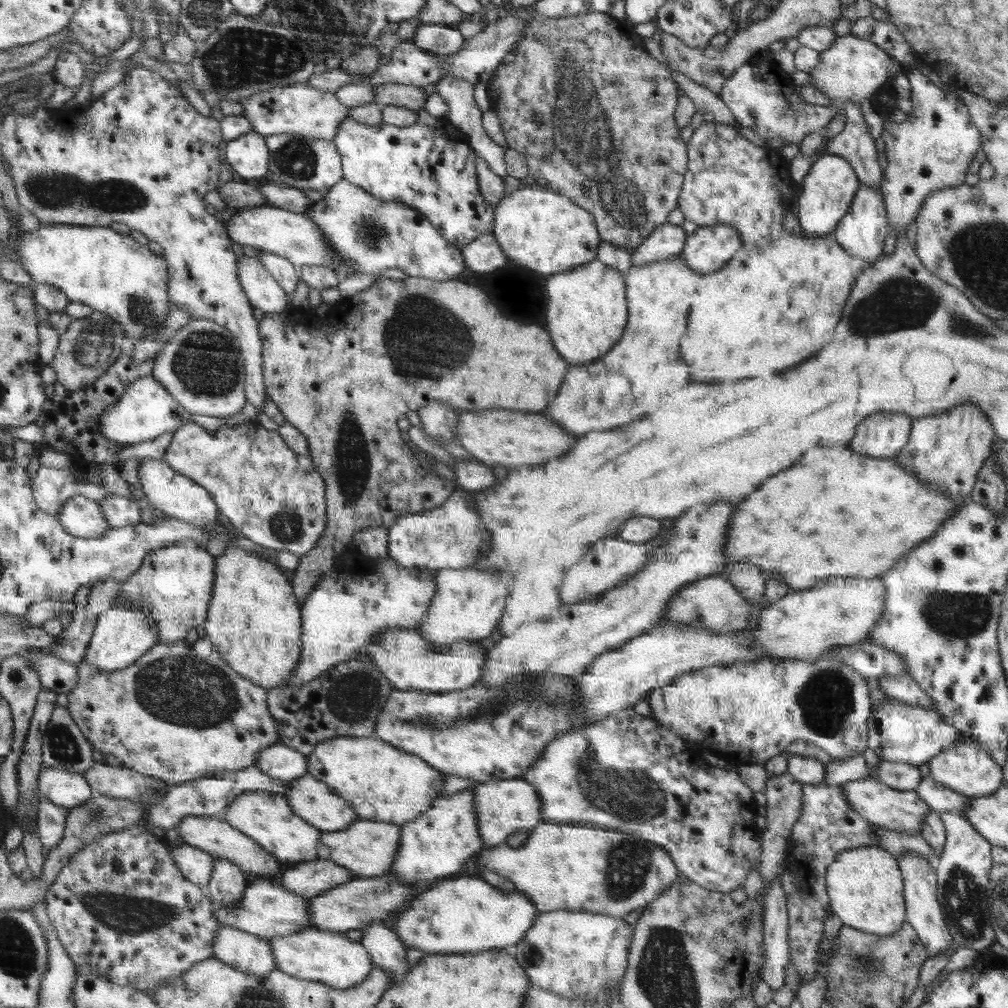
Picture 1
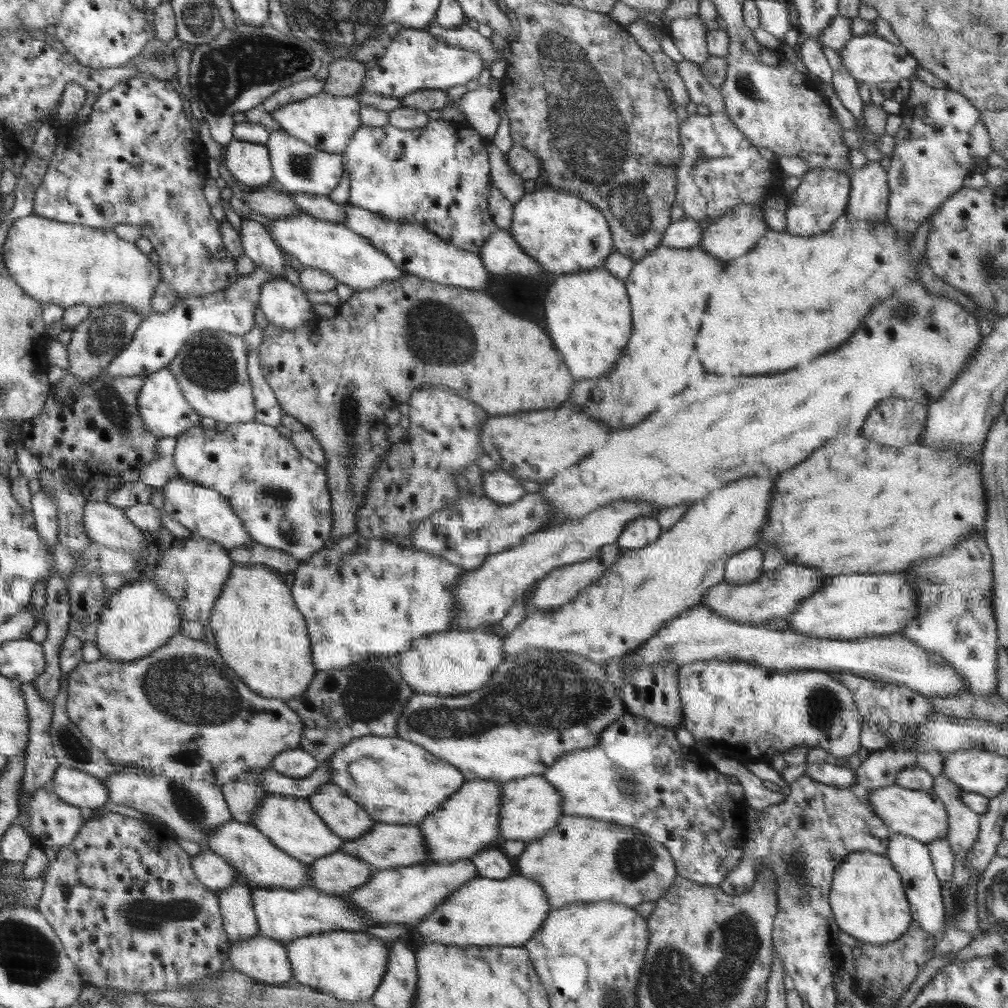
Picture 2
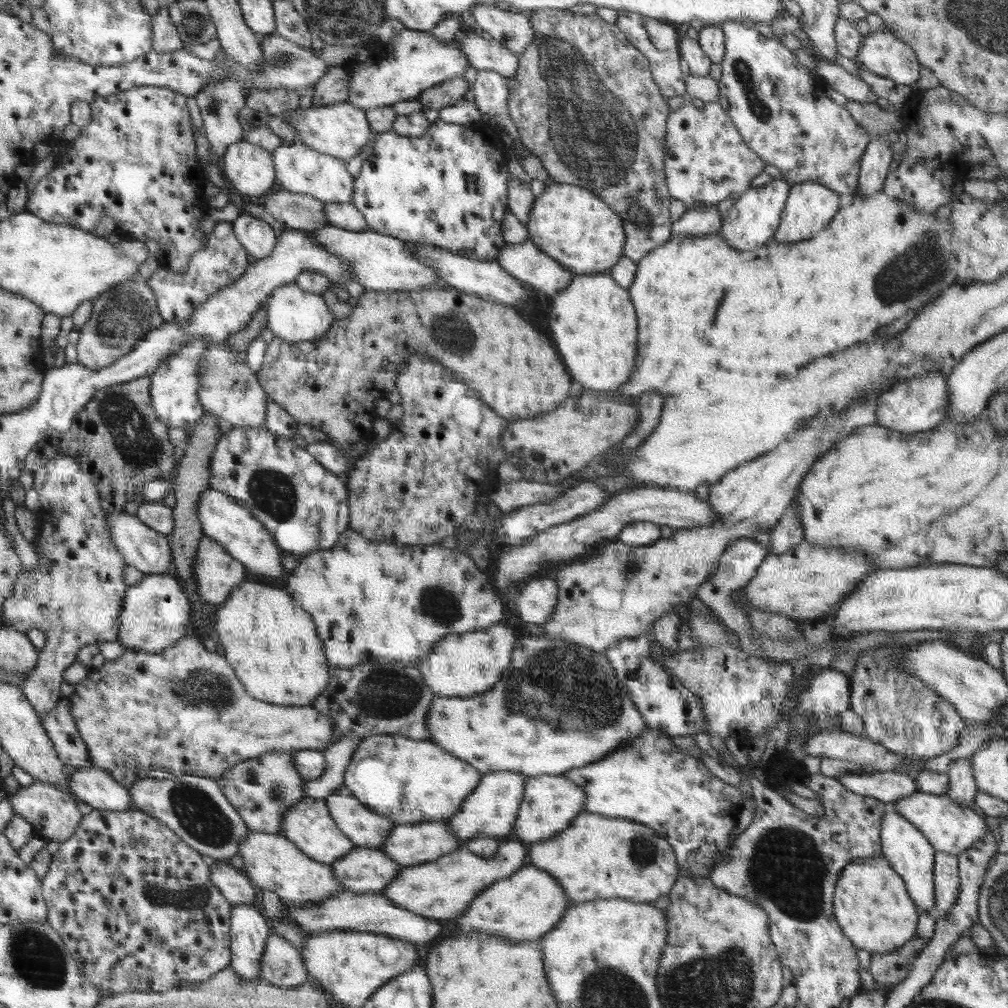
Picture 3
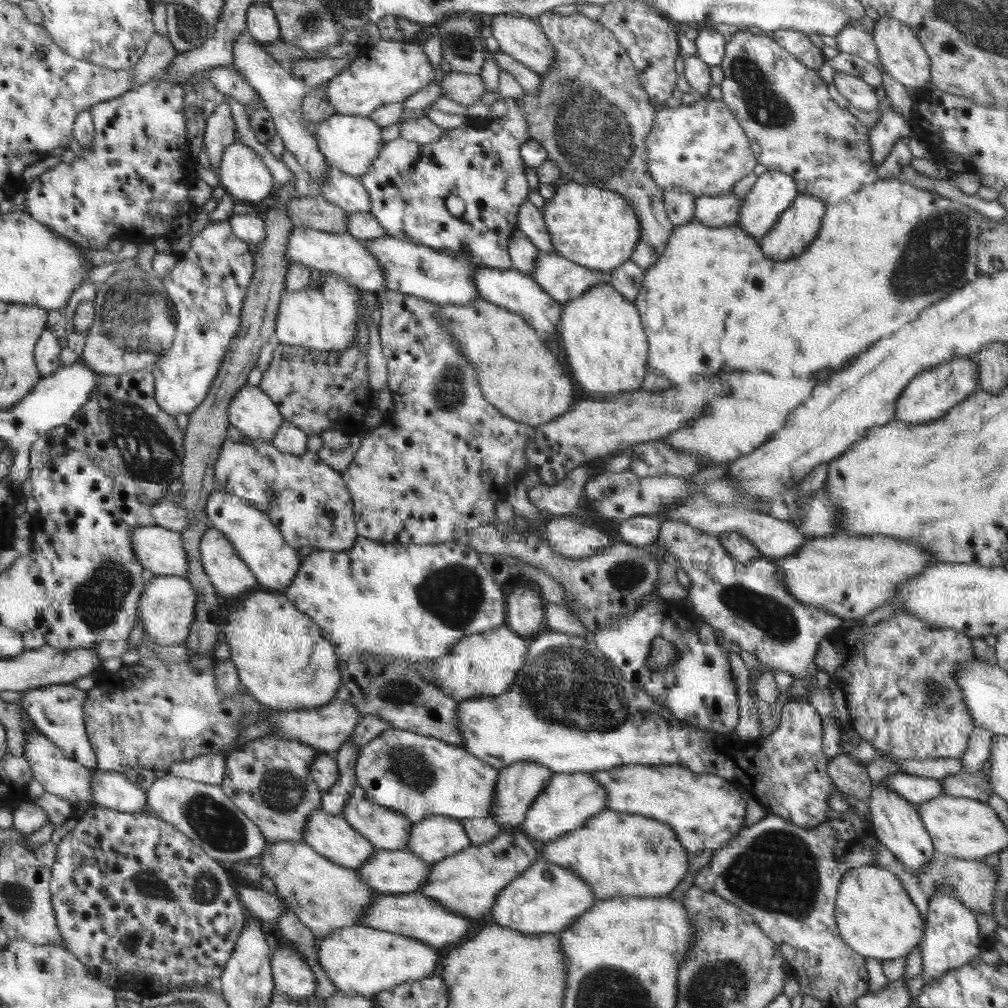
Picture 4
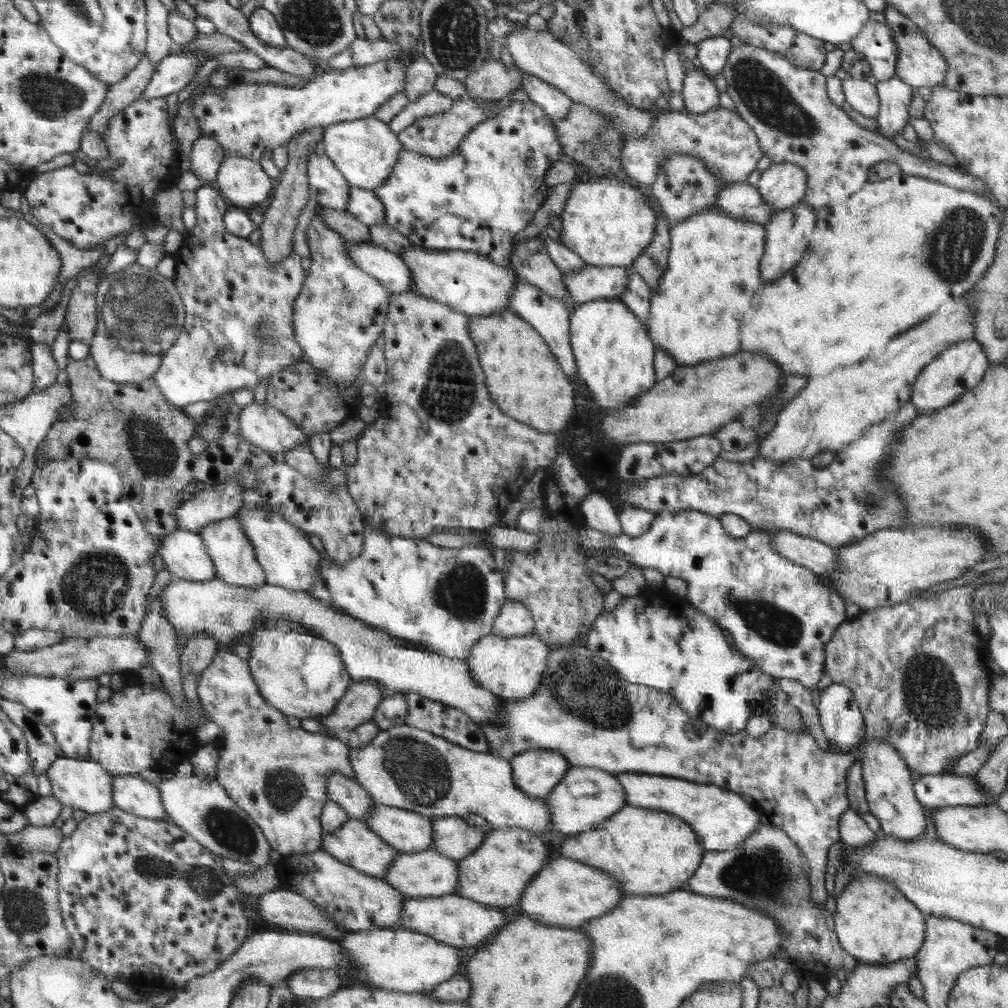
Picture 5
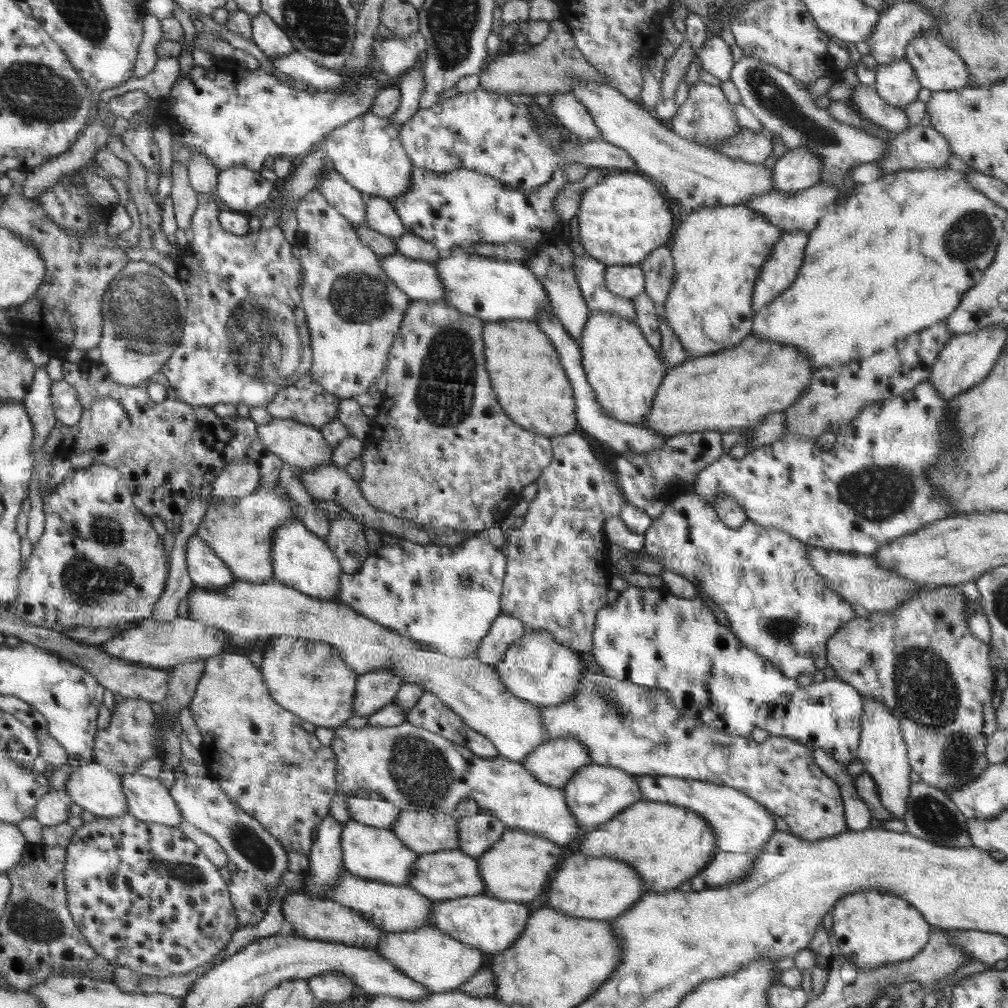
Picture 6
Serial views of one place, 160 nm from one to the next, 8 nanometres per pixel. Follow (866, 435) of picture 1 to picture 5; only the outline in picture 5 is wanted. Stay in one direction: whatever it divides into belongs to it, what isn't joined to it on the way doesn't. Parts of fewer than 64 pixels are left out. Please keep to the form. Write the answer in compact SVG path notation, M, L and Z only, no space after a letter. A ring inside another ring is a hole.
M975 339L962 340L949 346L932 362L929 362L916 377L909 401L920 415L930 414L935 410L954 403L962 394L974 388L988 370L987 354Z

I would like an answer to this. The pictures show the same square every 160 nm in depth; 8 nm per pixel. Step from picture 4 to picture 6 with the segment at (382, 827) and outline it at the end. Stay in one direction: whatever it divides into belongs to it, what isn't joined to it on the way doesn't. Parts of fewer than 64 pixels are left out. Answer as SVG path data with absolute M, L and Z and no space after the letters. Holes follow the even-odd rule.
M222 653L207 658L195 695L187 707L202 733L199 751L208 776L219 783L225 794L242 810L261 822L274 838L280 839L287 851L308 855L317 826L329 816L329 806L337 794L335 752L332 749L320 750L322 744L314 734L305 731L307 726L303 719L272 697L262 670L245 655ZM401 808L390 829L410 850L420 855L460 847L456 813Z

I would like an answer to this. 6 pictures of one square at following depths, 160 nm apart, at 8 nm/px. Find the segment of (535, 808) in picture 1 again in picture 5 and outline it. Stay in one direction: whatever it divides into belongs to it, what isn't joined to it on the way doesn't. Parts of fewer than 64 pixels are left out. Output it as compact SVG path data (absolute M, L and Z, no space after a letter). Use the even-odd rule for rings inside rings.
M592 766L570 768L553 792L546 796L549 810L552 810L553 838L567 837L596 828L624 808L626 798L626 790L614 773Z

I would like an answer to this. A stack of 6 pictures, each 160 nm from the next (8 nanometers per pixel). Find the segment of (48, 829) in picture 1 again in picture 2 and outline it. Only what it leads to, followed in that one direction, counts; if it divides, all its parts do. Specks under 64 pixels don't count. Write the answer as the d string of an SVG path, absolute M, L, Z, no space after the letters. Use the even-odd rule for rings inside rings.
M45 787L33 790L33 792L23 792L20 789L19 808L20 813L29 816L27 819L29 820L31 828L30 836L34 840L34 845L43 849L59 850L61 847L70 844L85 822L80 807L60 800L55 792Z

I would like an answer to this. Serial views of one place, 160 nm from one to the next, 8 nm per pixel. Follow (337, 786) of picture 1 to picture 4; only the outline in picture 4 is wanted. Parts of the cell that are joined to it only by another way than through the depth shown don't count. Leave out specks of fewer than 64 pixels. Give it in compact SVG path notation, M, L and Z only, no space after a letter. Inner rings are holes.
M390 728L361 748L360 756L357 758L356 775L358 786L365 789L370 800L380 806L400 811L416 824L432 816L452 817L459 820L493 818L500 770L476 758L465 747L444 742L430 735L416 734L413 730Z

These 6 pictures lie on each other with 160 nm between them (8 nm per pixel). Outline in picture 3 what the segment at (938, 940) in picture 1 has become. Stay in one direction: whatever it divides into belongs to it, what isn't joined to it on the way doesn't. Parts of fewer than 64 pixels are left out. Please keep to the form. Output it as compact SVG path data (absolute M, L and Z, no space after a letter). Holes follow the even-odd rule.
M884 803L885 813L881 824L882 858L885 858L894 872L897 872L904 881L909 897L914 901L918 910L934 912L935 886L933 881L934 857L937 850L929 843L916 825L908 822L898 814L893 803Z

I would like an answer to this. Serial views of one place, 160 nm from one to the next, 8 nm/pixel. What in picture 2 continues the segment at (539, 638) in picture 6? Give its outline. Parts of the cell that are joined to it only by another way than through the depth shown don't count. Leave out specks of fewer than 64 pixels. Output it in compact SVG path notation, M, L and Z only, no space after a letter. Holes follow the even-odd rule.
M497 628L456 629L428 634L413 641L412 649L396 654L396 665L418 693L461 695L482 688L494 669L504 662L504 635Z

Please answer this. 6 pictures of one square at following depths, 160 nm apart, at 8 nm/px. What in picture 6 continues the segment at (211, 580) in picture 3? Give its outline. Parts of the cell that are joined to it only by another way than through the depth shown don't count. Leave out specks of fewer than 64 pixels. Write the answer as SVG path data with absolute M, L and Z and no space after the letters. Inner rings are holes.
M280 480L274 489L260 487L244 498L224 498L224 501L207 504L206 515L199 524L197 535L205 539L222 562L237 576L237 581L268 583L274 580L272 548L275 531L286 522L292 522L293 507ZM282 489L282 491L280 491Z

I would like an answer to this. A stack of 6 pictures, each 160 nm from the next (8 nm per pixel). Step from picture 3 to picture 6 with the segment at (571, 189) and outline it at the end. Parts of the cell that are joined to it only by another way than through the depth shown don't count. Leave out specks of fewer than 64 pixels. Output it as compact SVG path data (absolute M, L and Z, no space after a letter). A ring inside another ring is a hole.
M614 171L587 188L577 210L580 244L586 254L603 265L639 264L666 244L674 218L668 200L640 172Z

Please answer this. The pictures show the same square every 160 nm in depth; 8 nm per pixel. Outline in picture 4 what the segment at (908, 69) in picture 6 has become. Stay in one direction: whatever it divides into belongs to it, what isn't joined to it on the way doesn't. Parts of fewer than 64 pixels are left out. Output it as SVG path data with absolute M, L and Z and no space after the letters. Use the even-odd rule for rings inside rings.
M888 100L881 102L881 119L872 129L873 162L877 169L889 156L892 147L902 138L913 136L911 122L904 118Z

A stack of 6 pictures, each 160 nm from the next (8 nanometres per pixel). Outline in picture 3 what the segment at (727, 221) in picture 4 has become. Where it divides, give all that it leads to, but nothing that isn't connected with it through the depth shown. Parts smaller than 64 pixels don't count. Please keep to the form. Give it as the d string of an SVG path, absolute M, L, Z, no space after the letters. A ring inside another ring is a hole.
M710 204L688 210L673 226L674 237L701 237L717 233L724 217L717 211L717 205Z

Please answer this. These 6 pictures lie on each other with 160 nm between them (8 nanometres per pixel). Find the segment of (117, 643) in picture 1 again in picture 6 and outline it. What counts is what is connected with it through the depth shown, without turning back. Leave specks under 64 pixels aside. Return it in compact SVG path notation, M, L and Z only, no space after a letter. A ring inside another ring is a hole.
M275 580L268 583L236 581L232 586L218 590L198 587L198 590L187 594L187 602L189 602L187 616L224 630L229 634L229 642L236 646L262 649L270 640L284 636L312 639L337 647L344 661L351 669L357 671L359 676L375 669L396 670L396 675L401 675L401 681L404 684L418 682L425 687L425 692L435 694L450 710L459 714L466 724L489 738L490 742L497 747L500 756L504 758L521 763L530 753L537 750L538 746L548 741L548 728L543 720L540 705L526 702L524 698L518 698L517 695L512 694L495 670L495 665L480 662L477 658L452 658L440 651L434 651L419 641L398 634L397 631L358 614L342 602L314 598Z

